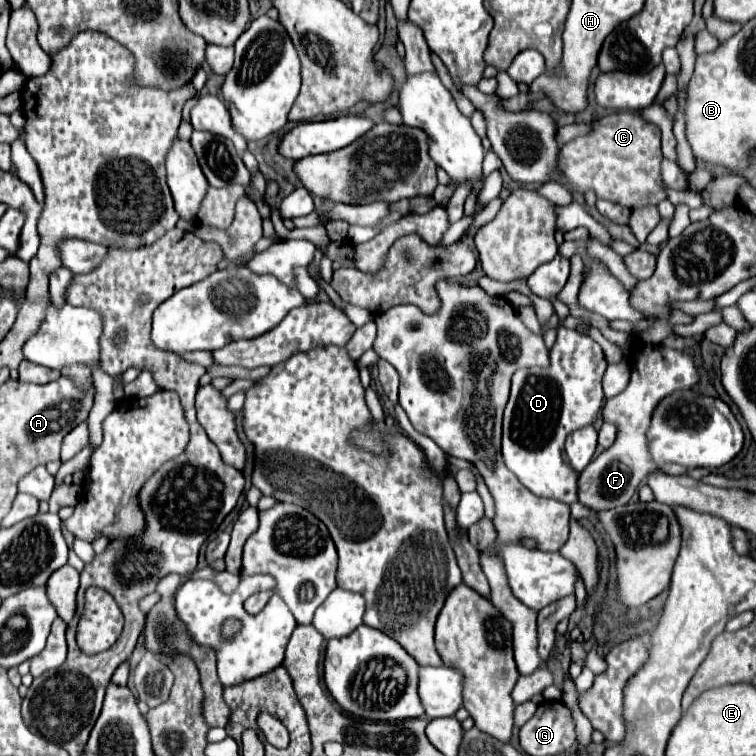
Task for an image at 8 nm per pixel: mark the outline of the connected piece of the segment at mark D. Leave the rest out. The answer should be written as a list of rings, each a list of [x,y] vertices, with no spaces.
[[[558,328],[558,340],[550,350],[548,368],[522,368],[512,376],[512,392],[508,406],[504,410],[504,432],[502,432],[502,458],[510,472],[536,496],[554,498],[564,504],[576,500],[576,480],[578,474],[564,462],[564,440],[574,430],[594,424],[602,410],[602,374],[606,370],[604,352],[598,342],[576,330]]]

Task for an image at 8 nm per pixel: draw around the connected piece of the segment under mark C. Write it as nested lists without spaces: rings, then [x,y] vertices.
[[[614,112],[600,120],[590,122],[590,132],[566,142],[558,154],[558,178],[554,182],[562,184],[570,194],[586,194],[594,190],[596,198],[608,200],[626,208],[638,208],[640,204],[658,206],[662,200],[668,200],[668,186],[662,180],[660,172],[662,164],[662,150],[660,150],[660,128],[652,122],[646,122],[640,114],[630,112]]]

